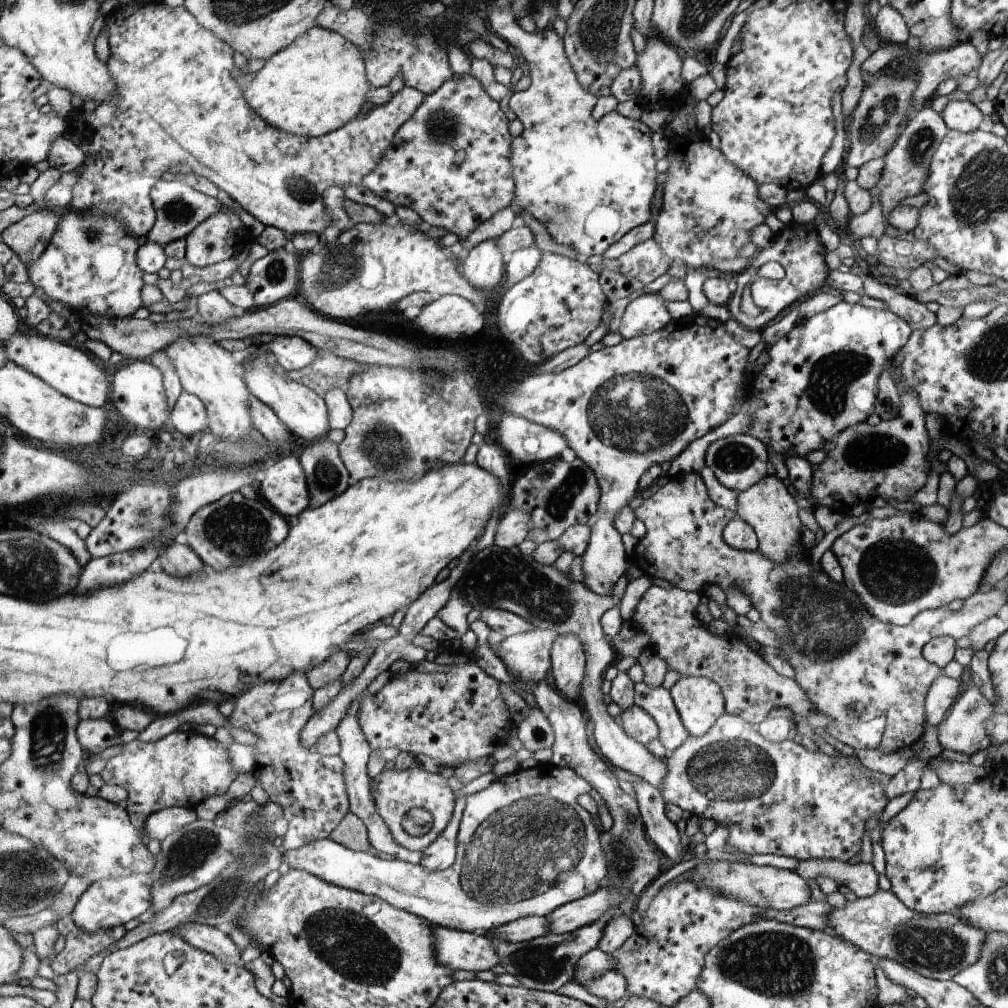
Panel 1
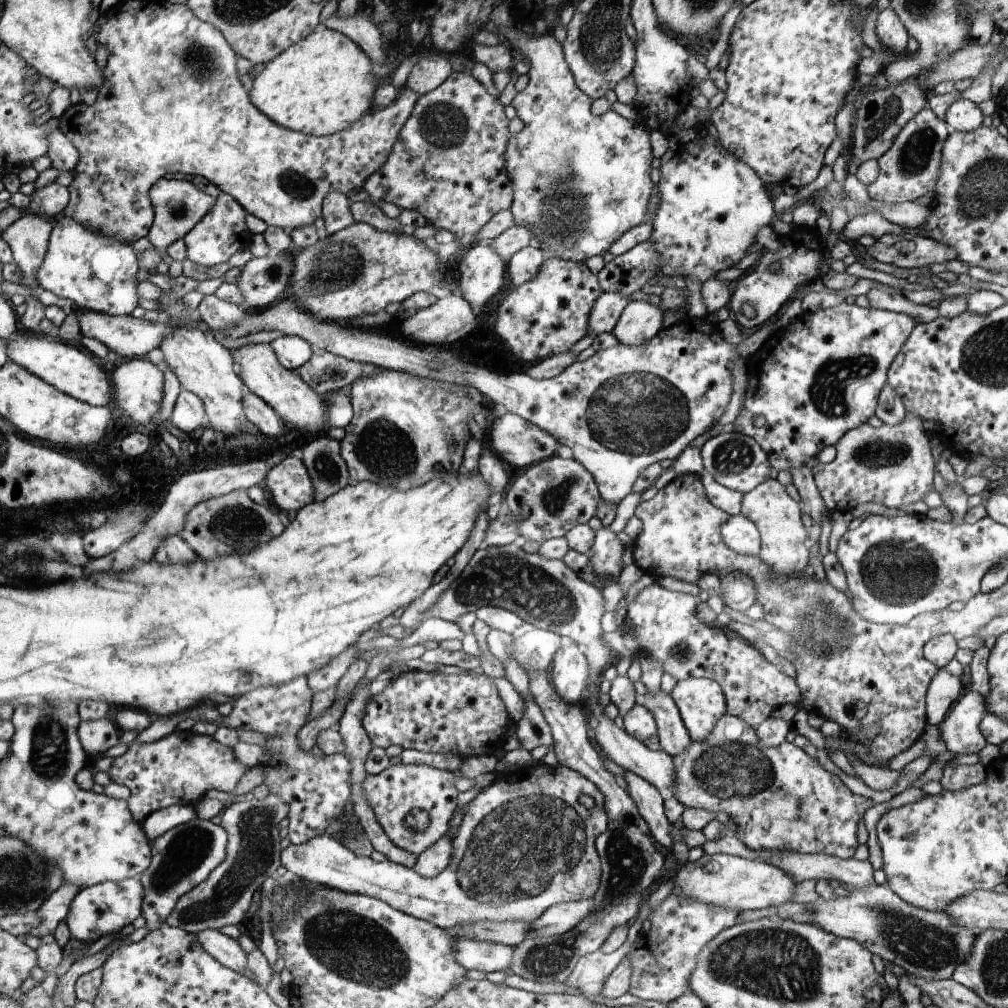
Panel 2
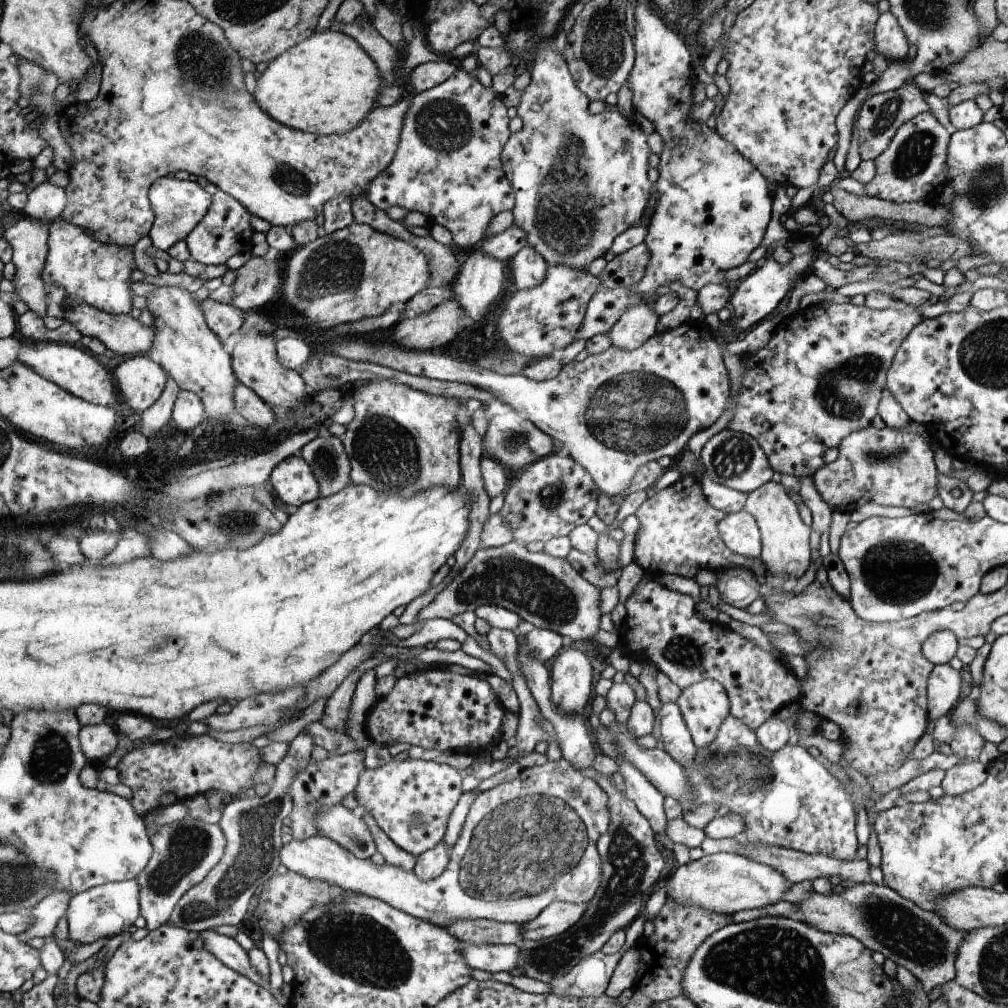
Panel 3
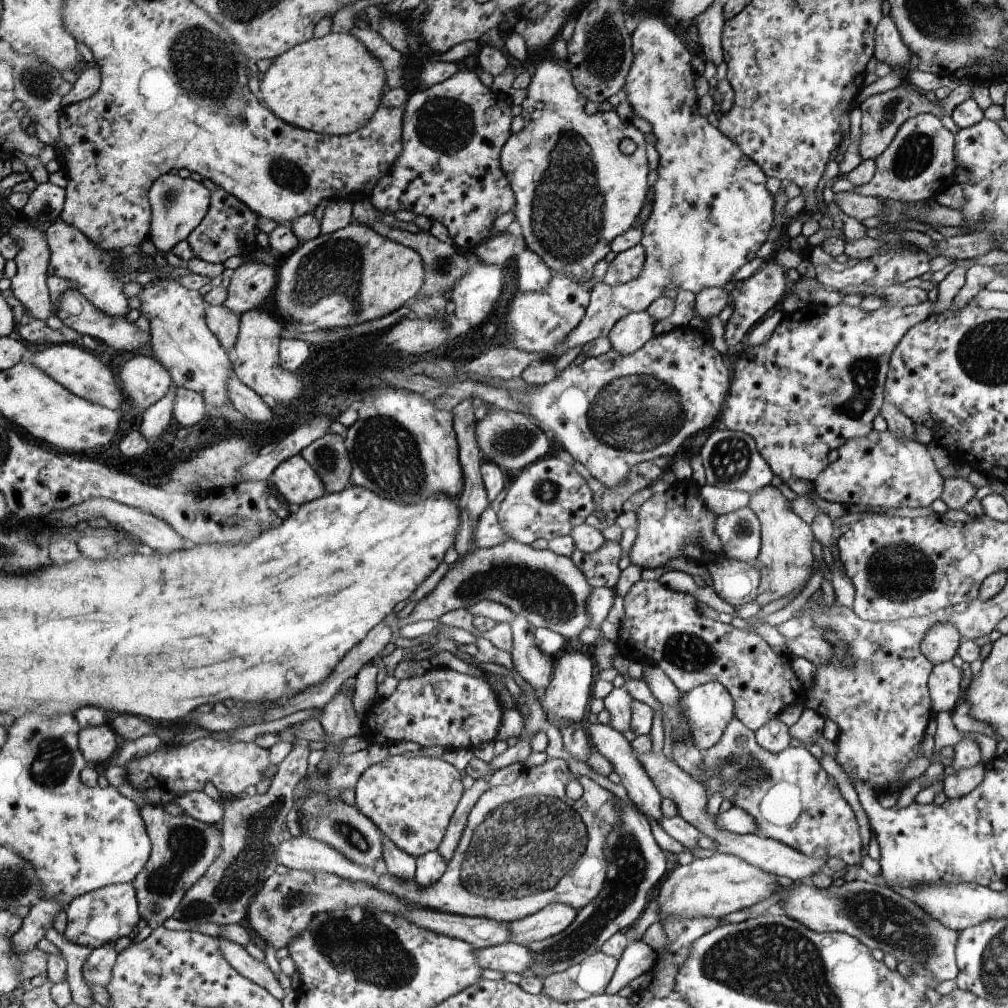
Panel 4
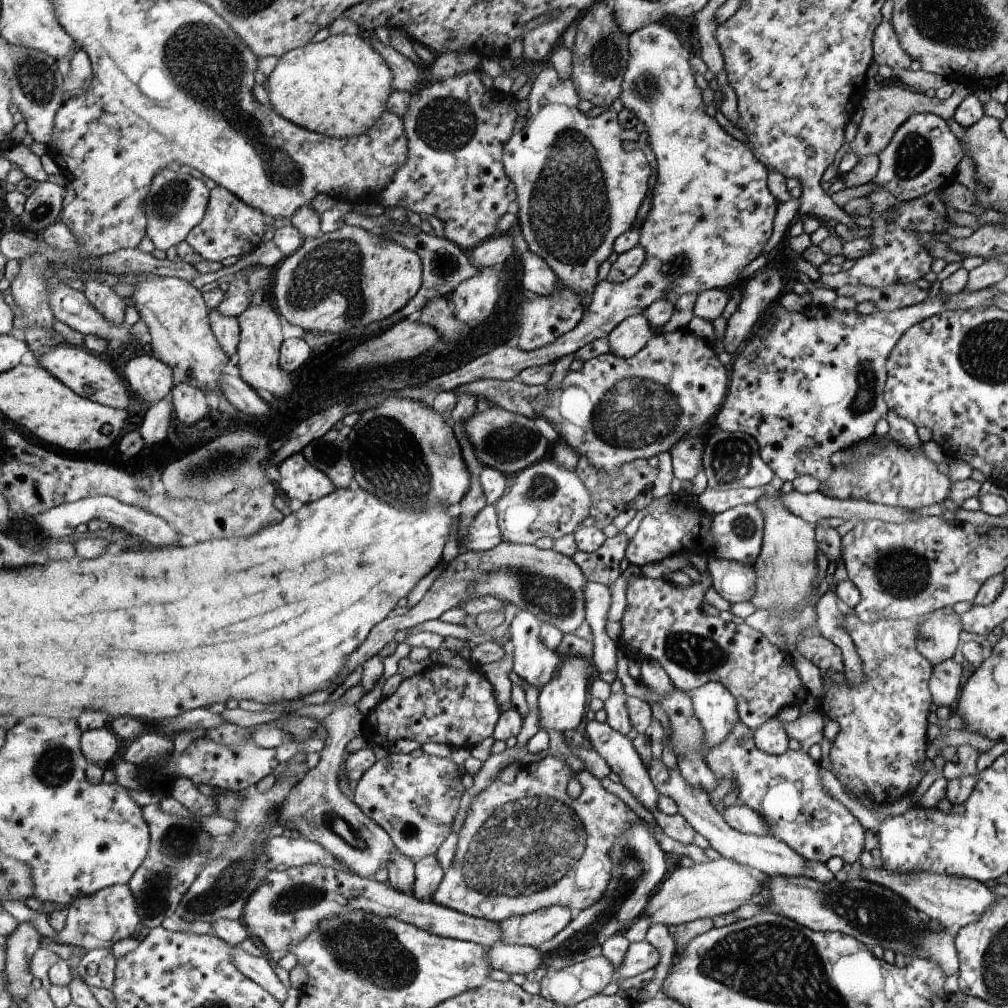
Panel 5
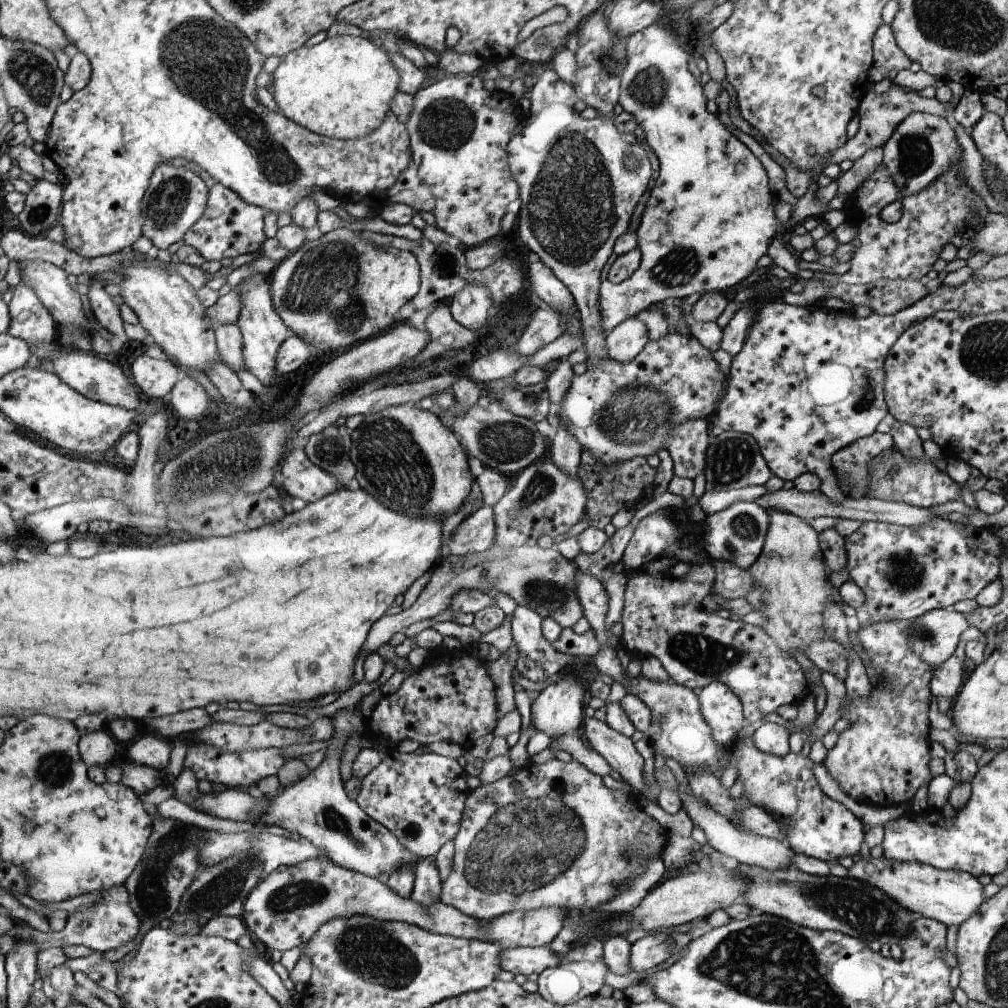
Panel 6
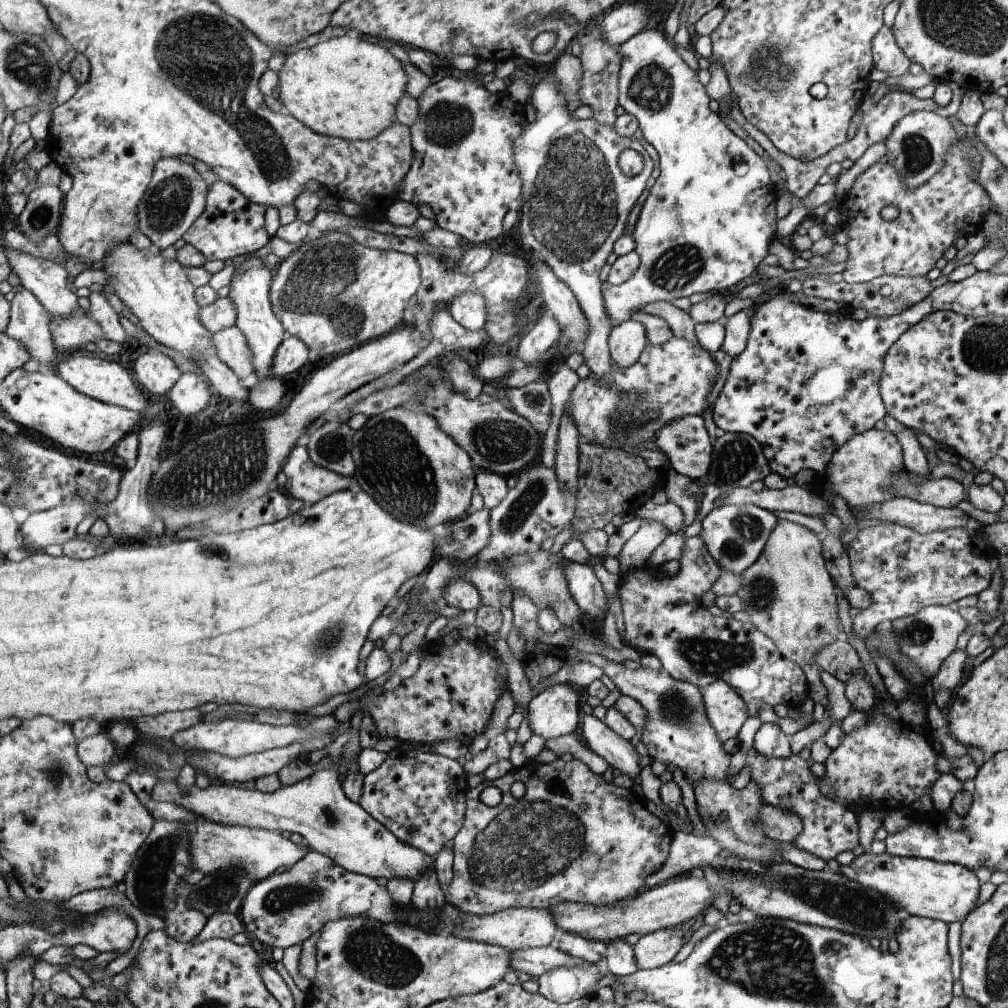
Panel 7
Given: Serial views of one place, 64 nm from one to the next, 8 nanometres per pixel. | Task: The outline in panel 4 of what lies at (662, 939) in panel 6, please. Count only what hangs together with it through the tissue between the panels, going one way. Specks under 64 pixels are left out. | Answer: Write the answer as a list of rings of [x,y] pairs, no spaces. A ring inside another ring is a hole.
[[[641,940],[639,942],[631,942],[623,954],[621,954],[621,962],[617,966],[617,972],[615,972],[615,978],[611,980],[609,988],[605,990],[605,994],[611,994],[611,996],[617,996],[621,992],[621,988],[629,986],[631,980],[635,980],[637,976],[653,970],[655,966],[655,952],[643,944]]]

